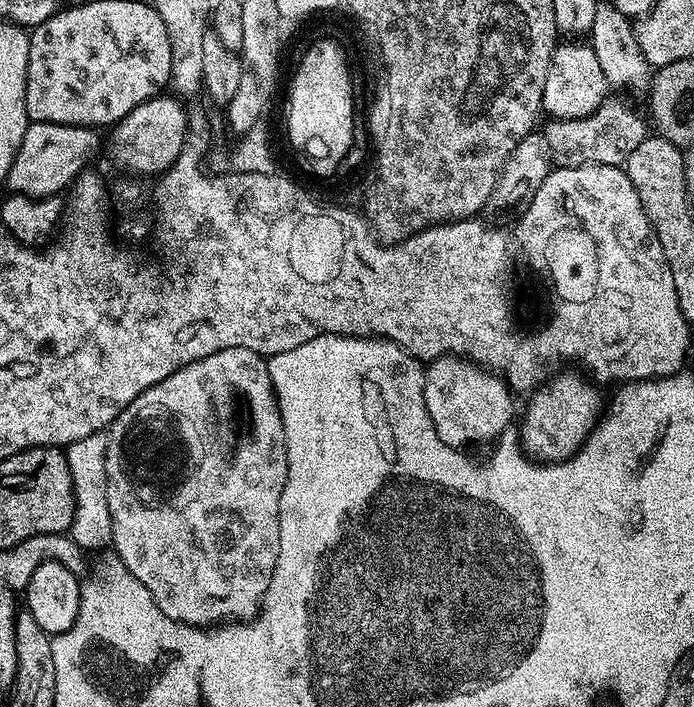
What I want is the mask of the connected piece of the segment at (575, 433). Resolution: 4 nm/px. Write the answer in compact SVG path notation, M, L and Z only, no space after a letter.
M563 372L553 375L543 387L531 393L529 400L532 401L524 412L524 421L518 424L520 447L540 462L568 459L584 444L602 415L601 389L591 379L583 380L576 372Z

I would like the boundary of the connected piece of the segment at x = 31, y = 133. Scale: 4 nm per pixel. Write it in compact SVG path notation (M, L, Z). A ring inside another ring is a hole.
M29 123L26 134L22 134L22 146L18 146L18 154L14 154L14 162L10 166L7 191L33 198L63 193L91 165L88 163L102 148L102 140L100 144L100 136L96 132L99 131L95 127L83 124Z

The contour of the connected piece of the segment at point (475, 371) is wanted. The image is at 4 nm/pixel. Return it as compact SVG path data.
M440 356L427 365L424 374L426 410L434 422L434 430L451 448L463 449L464 444L495 441L512 421L514 393L499 375L459 356Z

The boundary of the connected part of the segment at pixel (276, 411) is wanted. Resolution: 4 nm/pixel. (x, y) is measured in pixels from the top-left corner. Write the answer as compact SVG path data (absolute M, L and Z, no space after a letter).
M227 348L218 350L201 360L192 360L170 374L162 382L147 388L118 418L106 432L106 502L110 506L112 519L112 543L115 555L121 563L154 598L158 610L166 618L174 618L180 624L197 626L219 626L225 622L243 622L260 611L264 595L272 581L274 566L278 562L278 542L280 541L280 502L284 499L284 487L288 477L286 458L286 438L284 423L280 417L280 407L276 405L276 391L268 373L268 361L254 350Z

